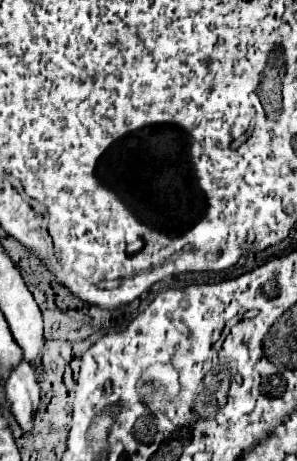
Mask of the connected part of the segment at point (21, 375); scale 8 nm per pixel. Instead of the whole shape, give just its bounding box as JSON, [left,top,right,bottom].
[5,363,39,435]

